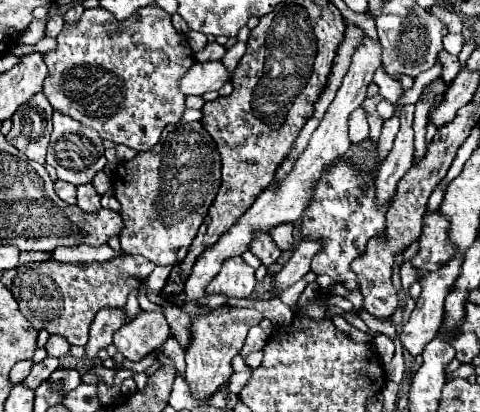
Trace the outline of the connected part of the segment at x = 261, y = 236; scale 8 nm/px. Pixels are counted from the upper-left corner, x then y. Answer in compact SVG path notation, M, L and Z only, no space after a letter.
M256 231L256 233L252 235L250 251L252 251L256 257L260 257L260 261L262 261L266 267L270 267L270 265L280 257L280 249L278 249L278 245L270 239L268 231Z

